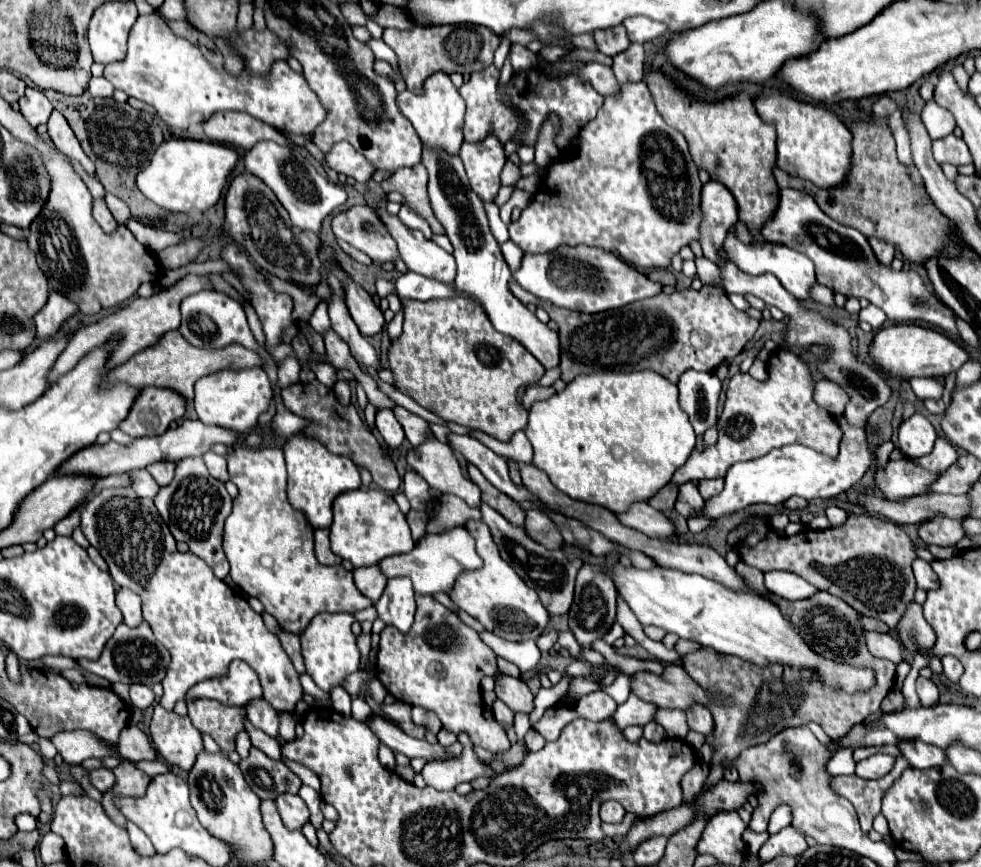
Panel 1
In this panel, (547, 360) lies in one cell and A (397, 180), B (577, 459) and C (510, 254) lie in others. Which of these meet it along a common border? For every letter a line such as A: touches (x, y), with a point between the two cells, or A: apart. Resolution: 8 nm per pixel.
A: touches (429, 199)
B: apart
C: touches (504, 258)

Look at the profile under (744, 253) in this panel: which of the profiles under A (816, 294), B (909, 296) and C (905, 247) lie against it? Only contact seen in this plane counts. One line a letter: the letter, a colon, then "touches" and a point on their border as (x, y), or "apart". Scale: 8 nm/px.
A: touches (810, 289)
B: touches (798, 251)
C: apart

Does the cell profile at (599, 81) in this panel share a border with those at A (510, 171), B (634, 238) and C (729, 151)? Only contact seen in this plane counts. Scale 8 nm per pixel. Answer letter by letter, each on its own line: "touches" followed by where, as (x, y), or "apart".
A: apart
B: touches (616, 96)
C: apart

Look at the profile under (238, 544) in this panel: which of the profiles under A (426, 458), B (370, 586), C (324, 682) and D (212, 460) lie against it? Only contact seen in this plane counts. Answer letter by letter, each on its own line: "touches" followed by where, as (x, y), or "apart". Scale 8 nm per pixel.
A: apart
B: touches (360, 591)
C: touches (324, 612)
D: touches (227, 468)

